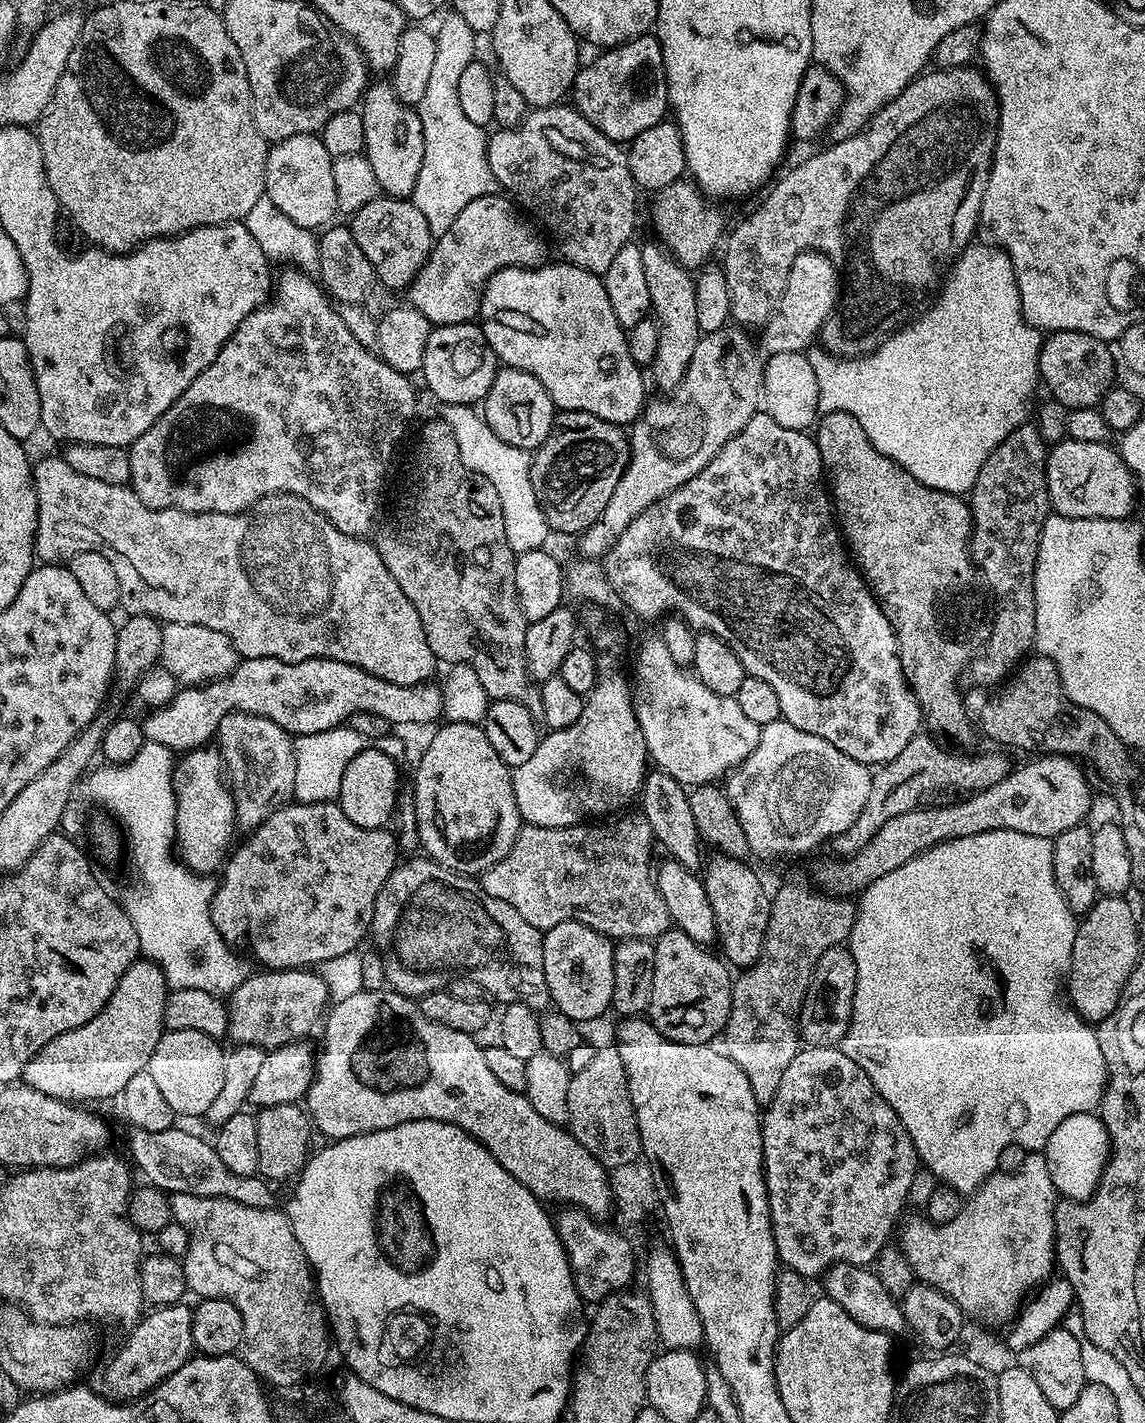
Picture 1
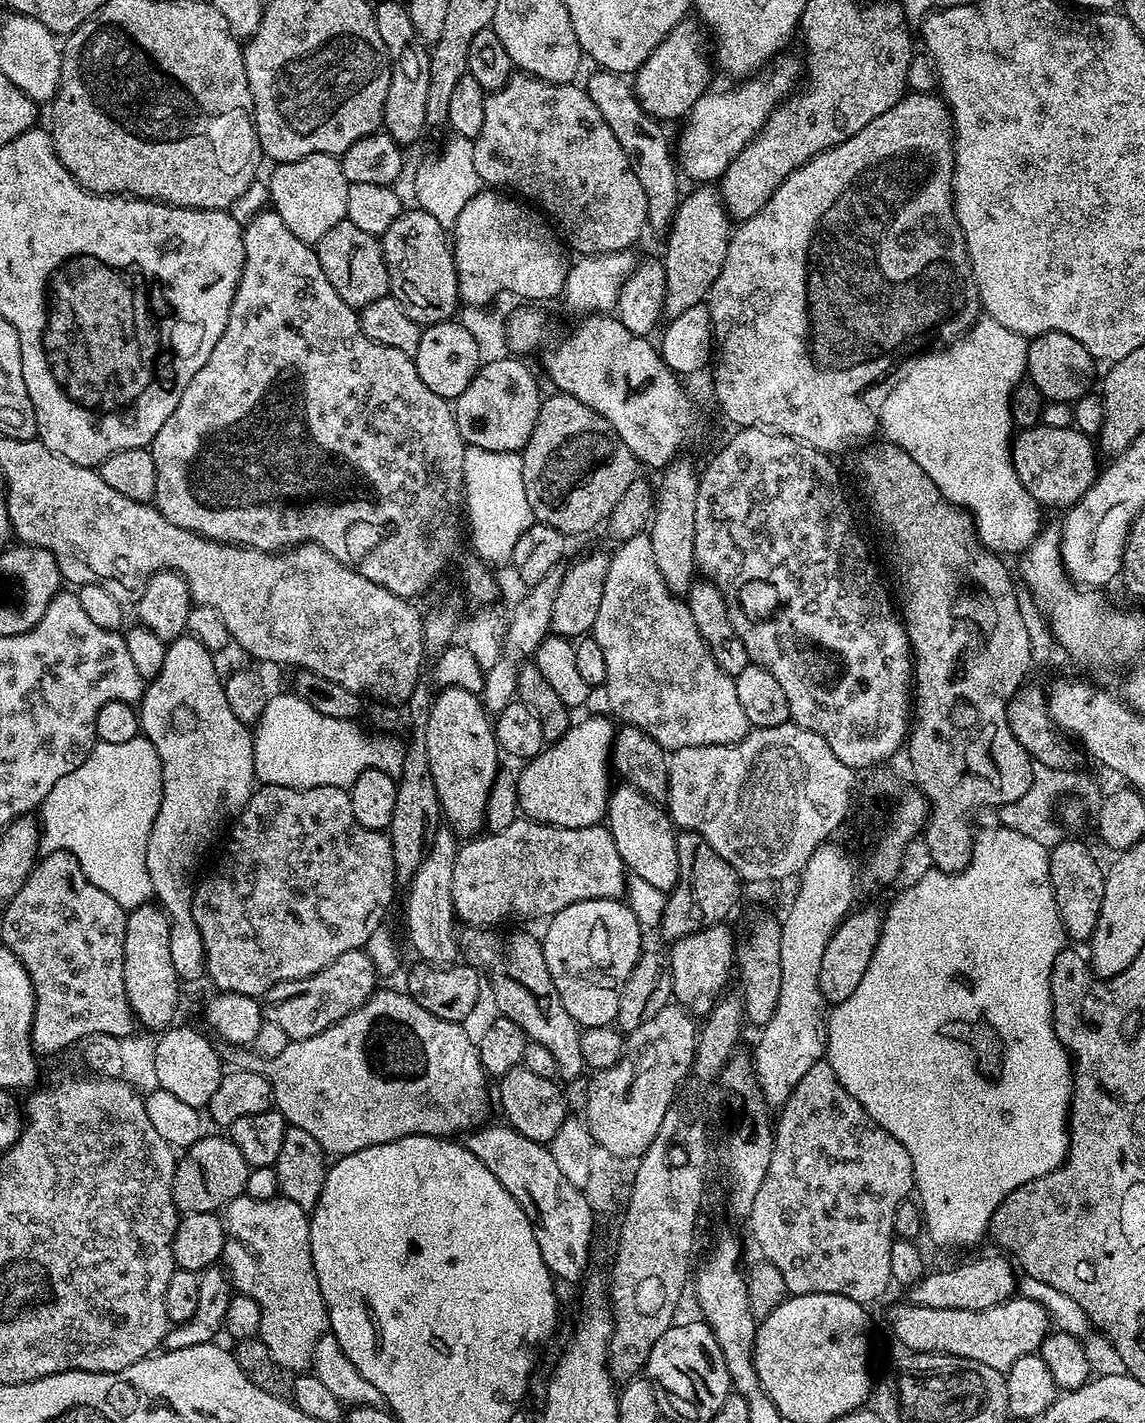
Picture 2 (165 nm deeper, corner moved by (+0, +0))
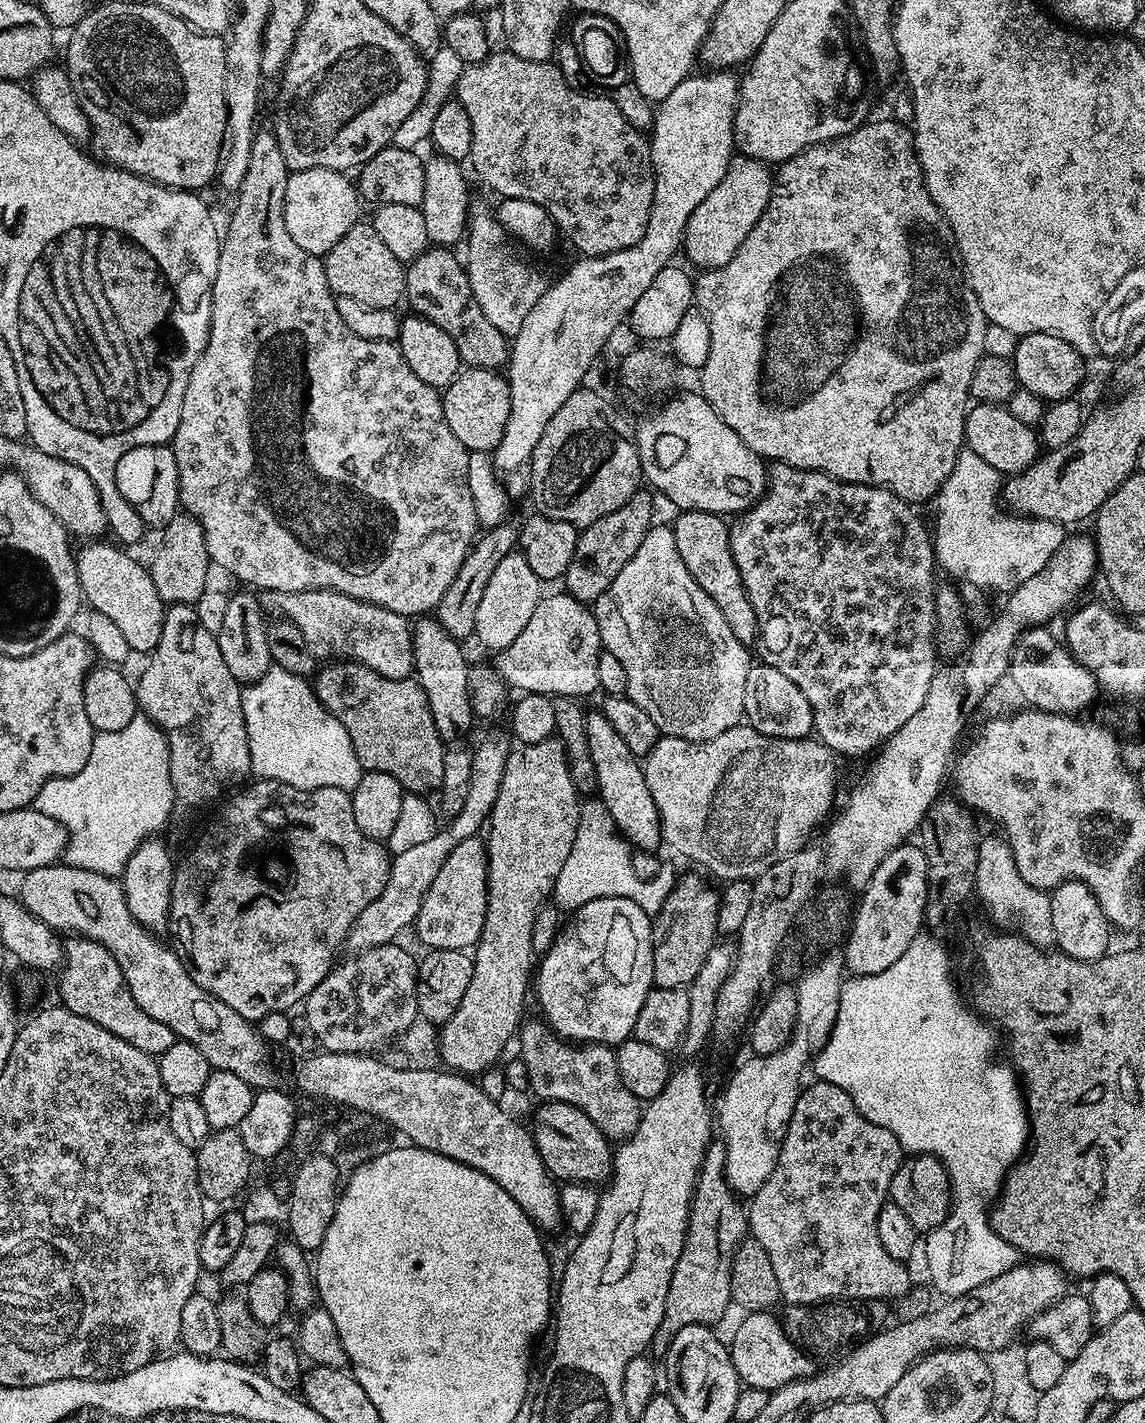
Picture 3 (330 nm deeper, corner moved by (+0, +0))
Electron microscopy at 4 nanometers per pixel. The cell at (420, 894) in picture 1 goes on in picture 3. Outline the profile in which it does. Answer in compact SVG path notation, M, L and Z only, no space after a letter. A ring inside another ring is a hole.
M525 1019L518 1029L518 1044L520 1040L520 1051L518 1056L525 1062L528 1071L528 1082L530 1092L536 1096L541 1096L541 1101L564 1102L582 1110L599 1128L604 1131L605 1136L609 1138L627 1138L632 1135L632 1131L638 1126L640 1114L642 1111L641 1101L636 1099L630 1090L622 1082L618 1074L618 1062L616 1053L606 1044L586 1044L583 1046L573 1046L557 1036L543 1019L537 1020Z

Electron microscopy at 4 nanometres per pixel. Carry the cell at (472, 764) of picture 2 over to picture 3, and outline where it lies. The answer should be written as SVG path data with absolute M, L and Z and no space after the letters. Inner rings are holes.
M432 618L415 621L412 644L416 647L415 679L420 679L423 699L428 701L430 714L434 714L434 726L446 742L456 742L472 728L474 715L471 706L471 690L468 688L470 664L464 661L461 641L452 637L446 629Z

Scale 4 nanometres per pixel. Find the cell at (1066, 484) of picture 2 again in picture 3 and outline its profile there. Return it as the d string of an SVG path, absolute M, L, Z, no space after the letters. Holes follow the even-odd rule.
M976 402L969 407L964 418L964 443L967 451L978 454L982 462L990 462L990 466L1005 477L1026 471L1042 452L1037 429L1026 422L1018 422L1007 407L998 404Z

